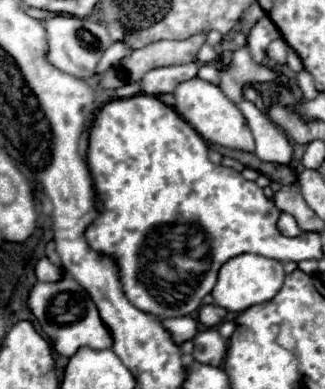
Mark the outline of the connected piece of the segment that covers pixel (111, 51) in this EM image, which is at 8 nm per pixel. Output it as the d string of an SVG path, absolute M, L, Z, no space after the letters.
M116 42L116 44L112 44L112 46L104 52L102 60L98 62L98 66L96 66L96 74L98 74L98 72L106 72L114 62L122 60L128 52L130 52L130 48L128 48L124 42Z

